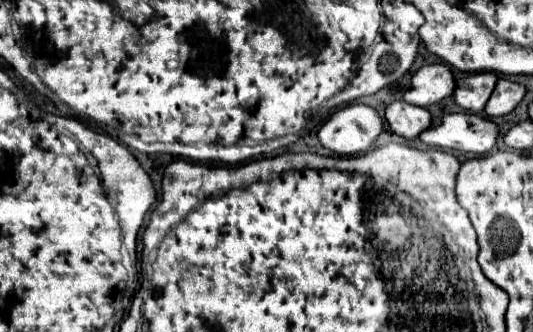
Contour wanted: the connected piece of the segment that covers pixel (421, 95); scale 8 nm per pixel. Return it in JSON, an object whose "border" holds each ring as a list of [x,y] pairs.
{"border":[[[432,63],[420,67],[412,75],[412,85],[404,93],[404,101],[418,107],[430,107],[452,95],[456,81],[444,63]]]}

